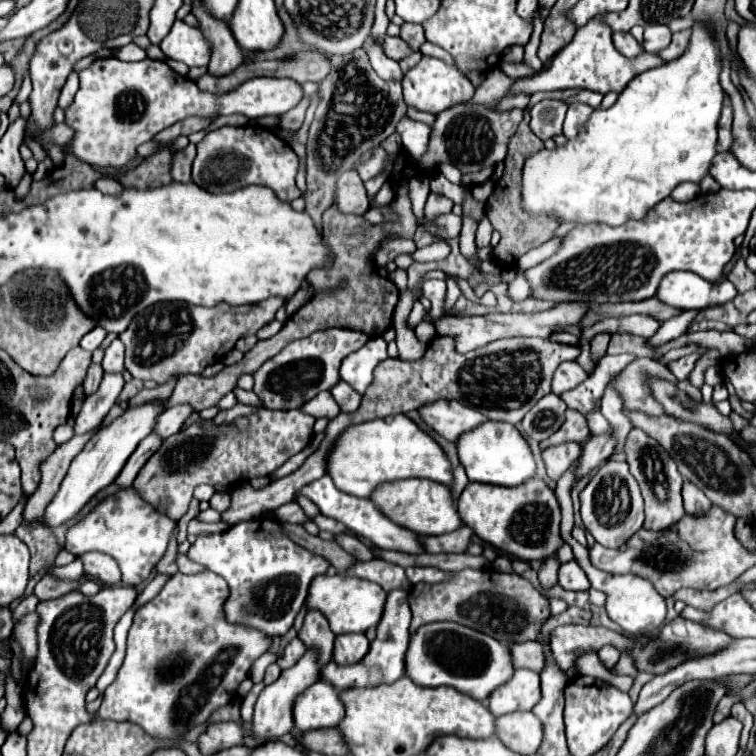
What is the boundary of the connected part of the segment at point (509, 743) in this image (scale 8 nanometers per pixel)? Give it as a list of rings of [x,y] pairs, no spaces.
[[[514,711],[496,719],[496,737],[510,751],[532,755],[542,743],[542,723],[532,711]]]

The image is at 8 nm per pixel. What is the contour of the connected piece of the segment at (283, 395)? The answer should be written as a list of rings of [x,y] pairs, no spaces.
[[[326,329],[298,339],[286,345],[282,353],[268,359],[254,373],[254,393],[264,401],[264,407],[268,409],[298,409],[320,391],[332,389],[340,381],[338,371],[342,359],[364,347],[368,339],[368,335],[350,329]]]

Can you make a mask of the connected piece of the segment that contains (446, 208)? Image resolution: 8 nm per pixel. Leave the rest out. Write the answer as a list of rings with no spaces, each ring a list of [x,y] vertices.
[[[430,193],[428,201],[426,201],[426,219],[428,221],[434,221],[436,217],[444,215],[444,213],[450,213],[452,211],[452,201],[446,199],[444,195],[436,195],[436,193]]]

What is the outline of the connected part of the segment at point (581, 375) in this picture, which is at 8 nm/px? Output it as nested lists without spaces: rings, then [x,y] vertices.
[[[566,361],[562,363],[552,379],[552,393],[560,395],[568,389],[574,389],[576,385],[580,385],[584,379],[588,377],[588,373],[576,363],[576,361]]]

